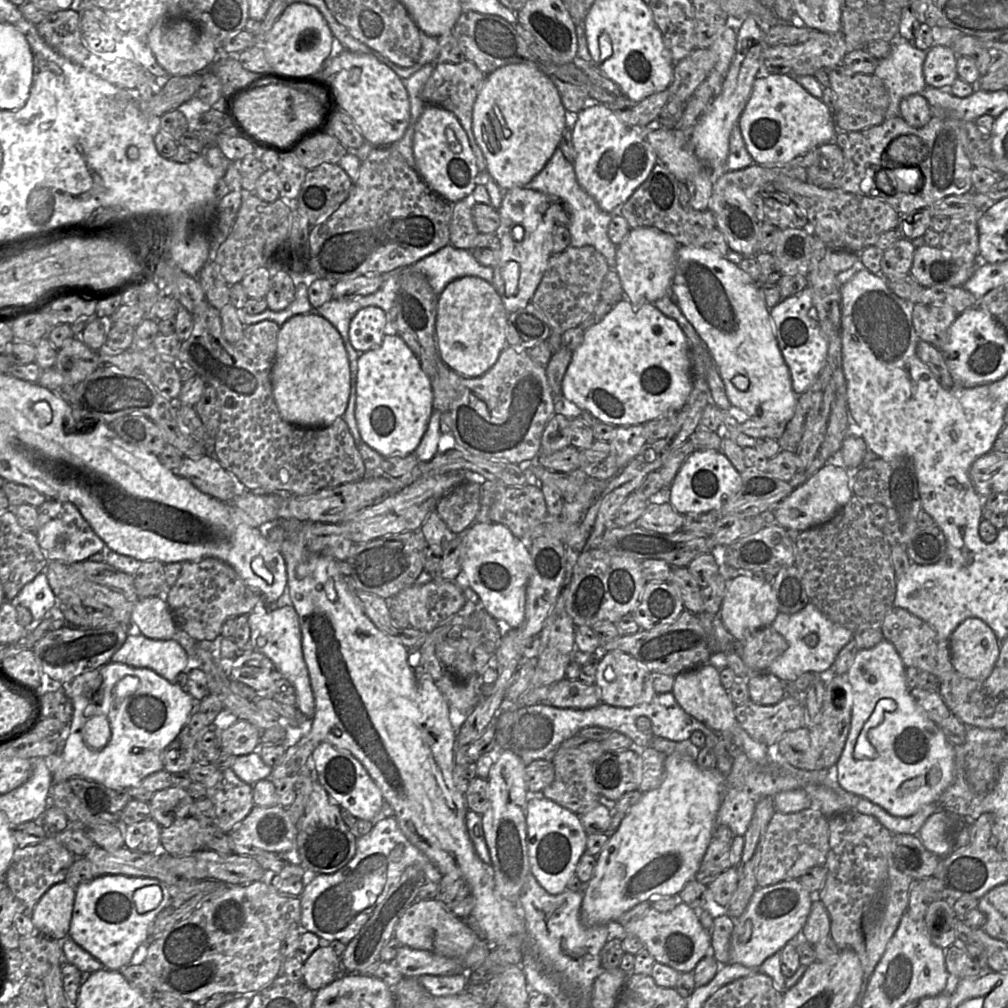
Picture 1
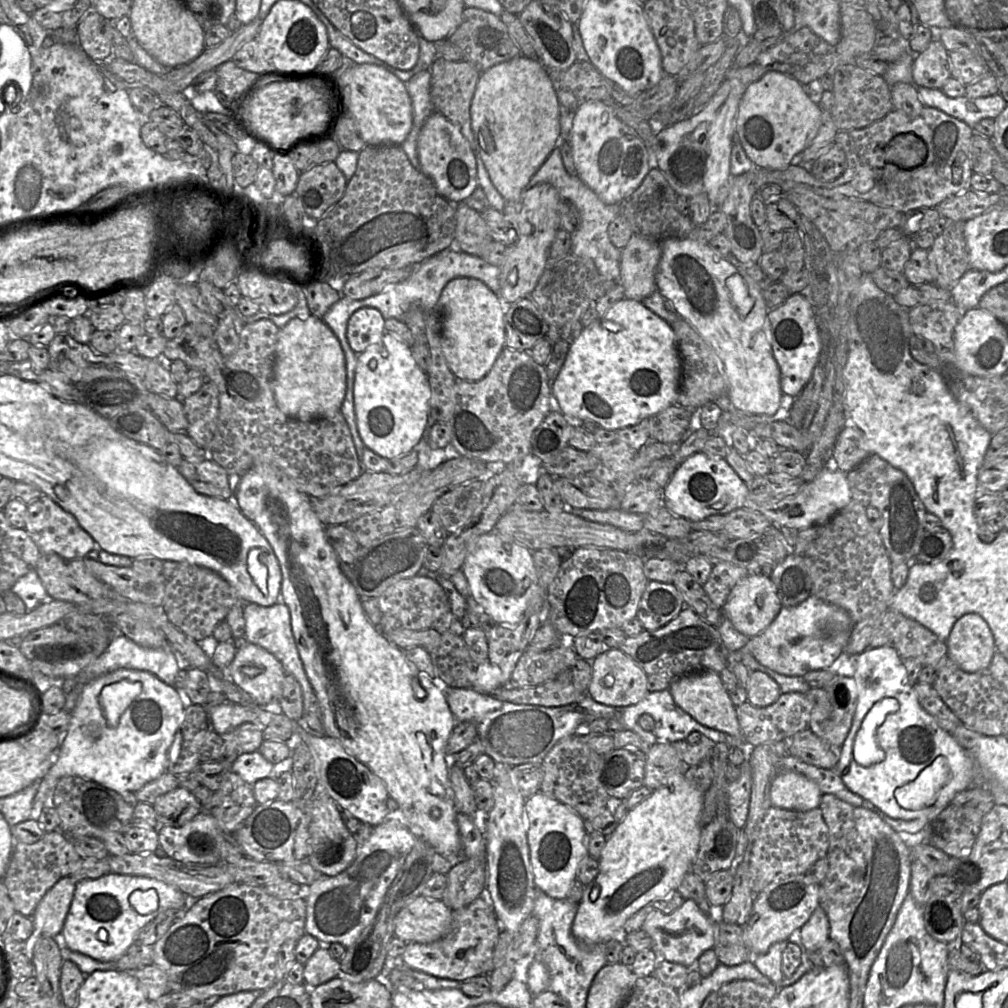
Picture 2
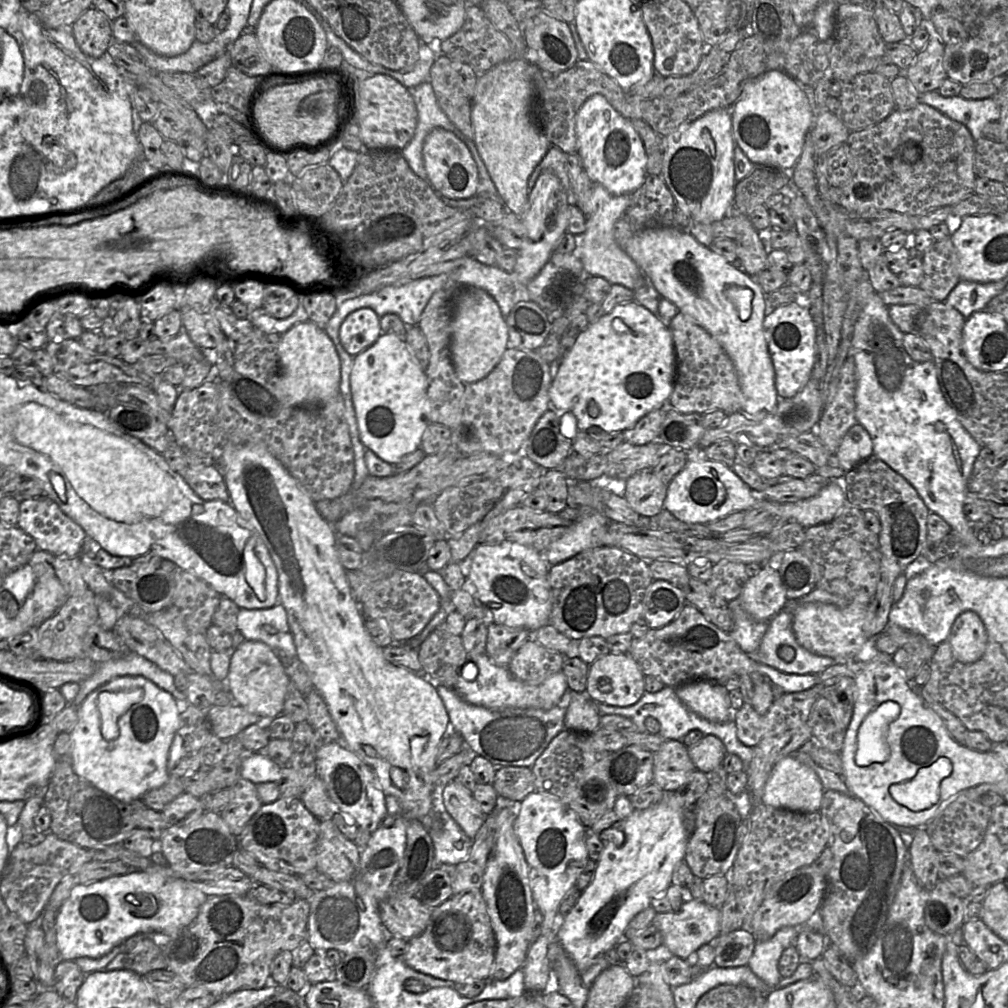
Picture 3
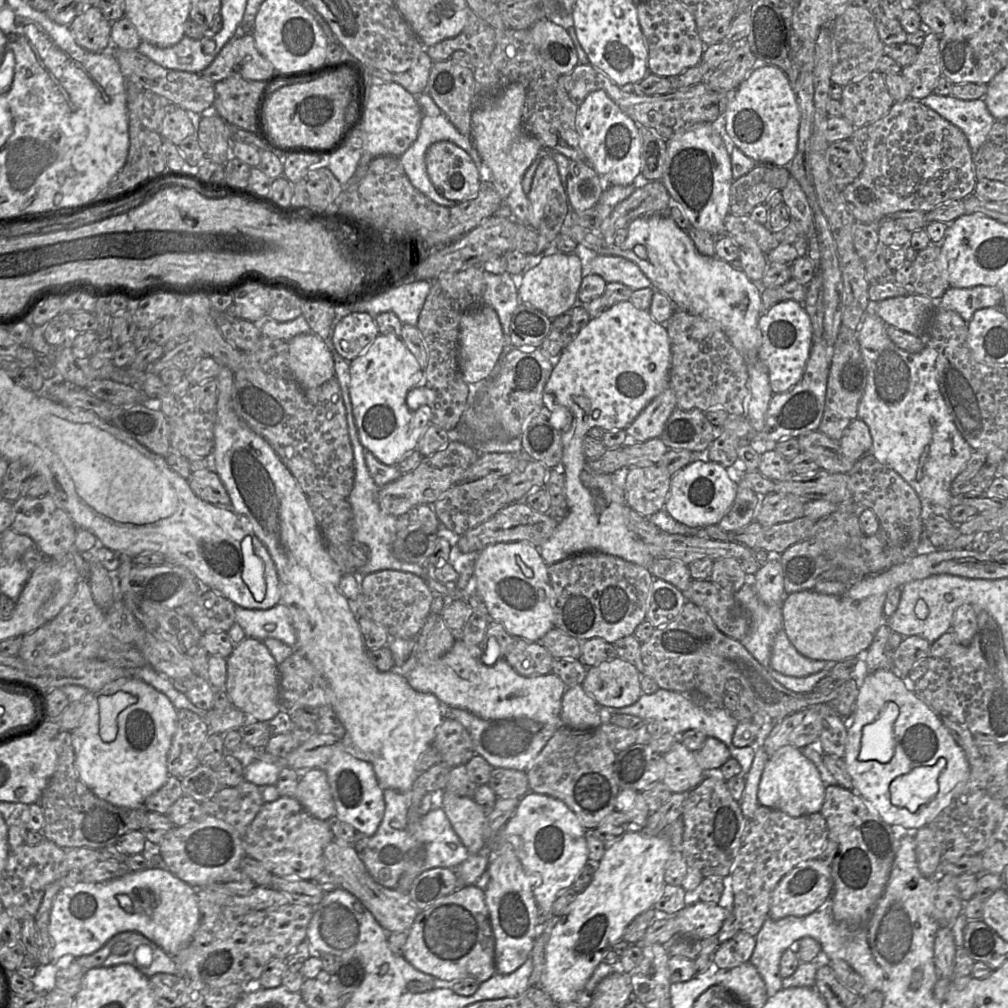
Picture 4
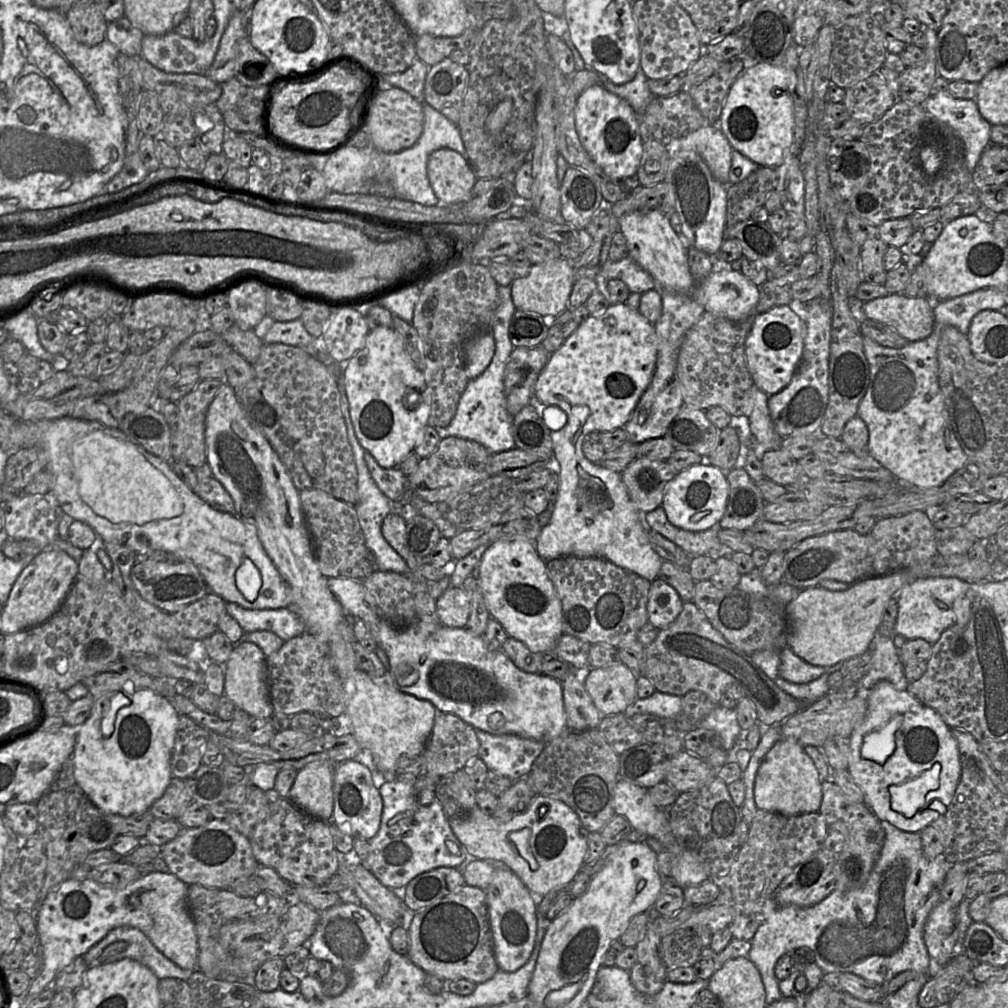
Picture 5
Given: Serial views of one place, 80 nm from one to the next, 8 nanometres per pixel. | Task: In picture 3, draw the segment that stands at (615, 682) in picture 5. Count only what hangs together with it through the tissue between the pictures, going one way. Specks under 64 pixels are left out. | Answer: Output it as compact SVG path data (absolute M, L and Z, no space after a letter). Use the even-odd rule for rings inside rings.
M608 653L589 665L586 695L595 703L628 707L645 693L644 674L629 653Z

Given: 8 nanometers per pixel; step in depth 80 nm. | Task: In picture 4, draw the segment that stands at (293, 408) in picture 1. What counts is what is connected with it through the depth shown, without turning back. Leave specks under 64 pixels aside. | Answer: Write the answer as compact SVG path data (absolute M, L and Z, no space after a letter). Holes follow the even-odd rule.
M313 332L289 341L289 366L304 388L317 388L335 377L333 355L325 341Z

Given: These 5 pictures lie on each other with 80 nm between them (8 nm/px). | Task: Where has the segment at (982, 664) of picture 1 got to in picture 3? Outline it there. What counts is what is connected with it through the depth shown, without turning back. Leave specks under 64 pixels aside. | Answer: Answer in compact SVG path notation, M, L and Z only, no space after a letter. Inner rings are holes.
M967 610L954 621L948 641L955 657L965 664L970 664L978 661L984 654L988 633L980 616Z

